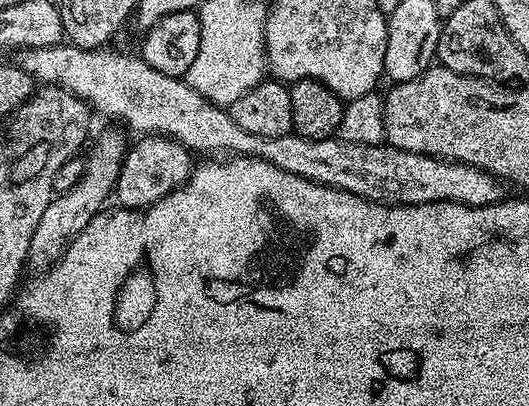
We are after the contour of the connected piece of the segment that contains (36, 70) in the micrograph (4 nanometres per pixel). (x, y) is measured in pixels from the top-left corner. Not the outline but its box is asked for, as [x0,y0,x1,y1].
[20,42,503,206]

